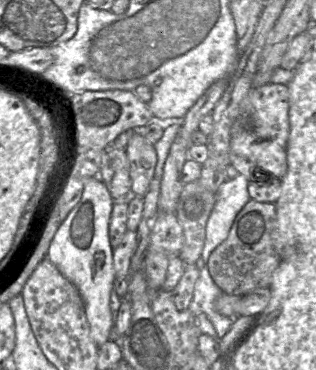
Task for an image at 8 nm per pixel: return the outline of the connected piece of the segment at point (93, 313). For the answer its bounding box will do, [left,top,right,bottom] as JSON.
[46,176,115,348]

